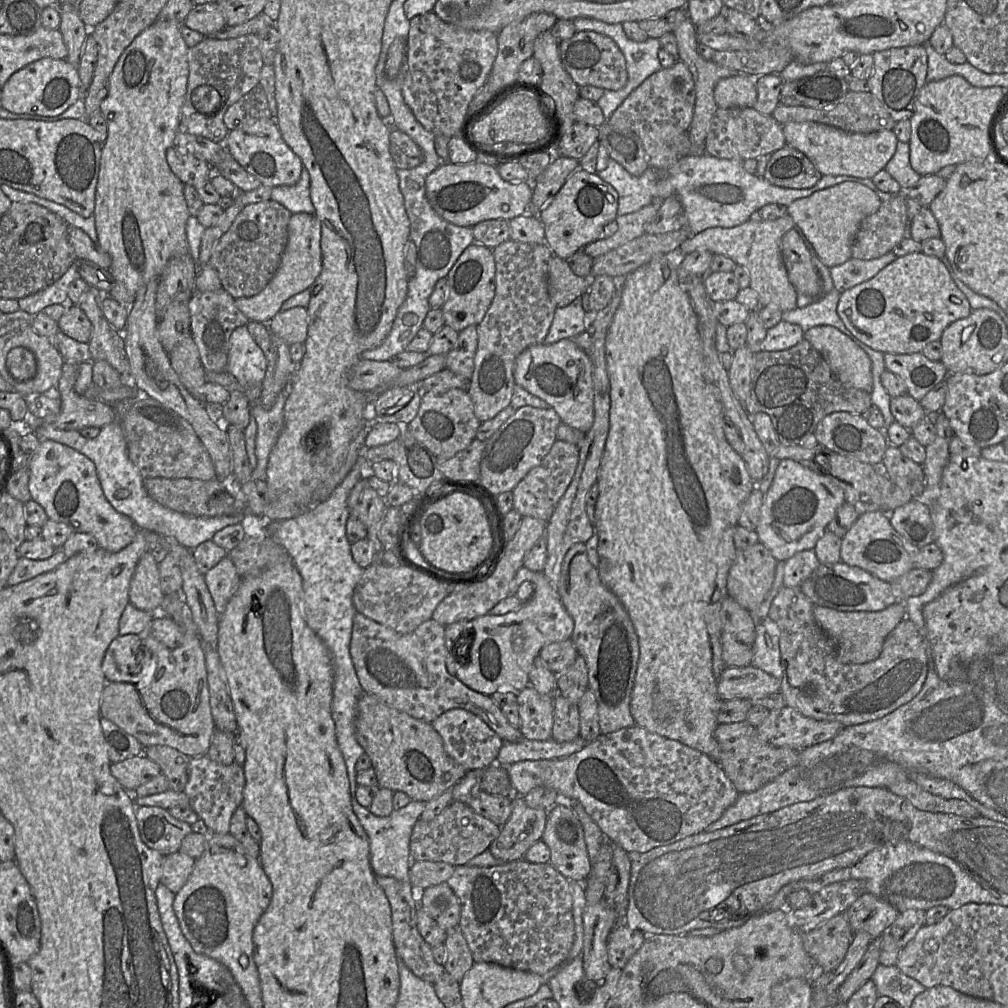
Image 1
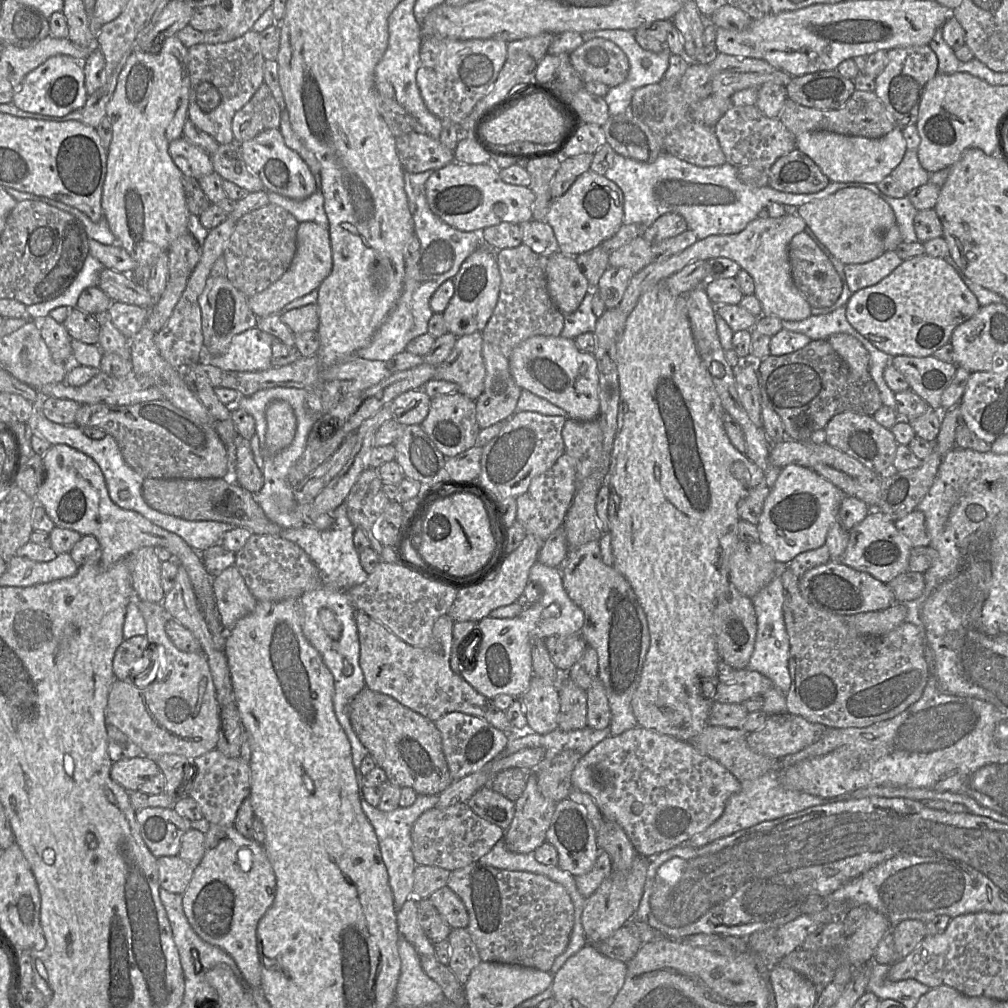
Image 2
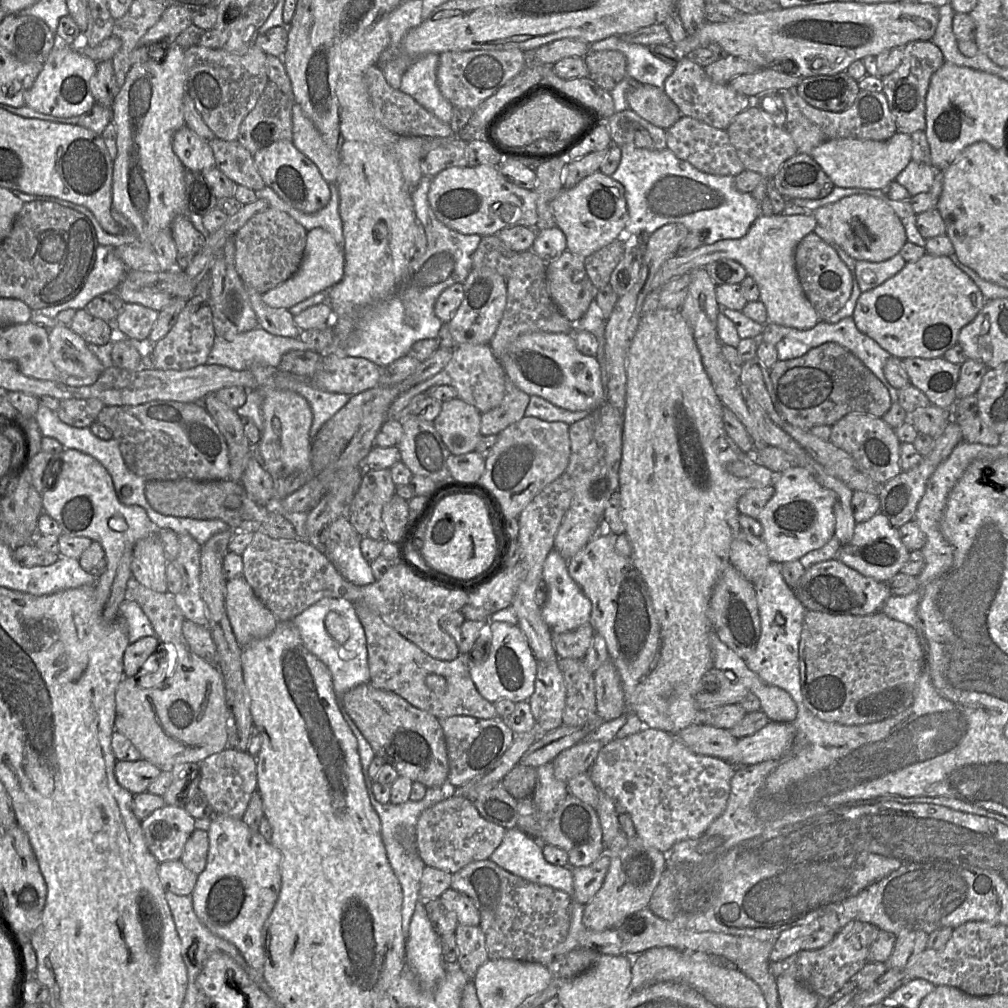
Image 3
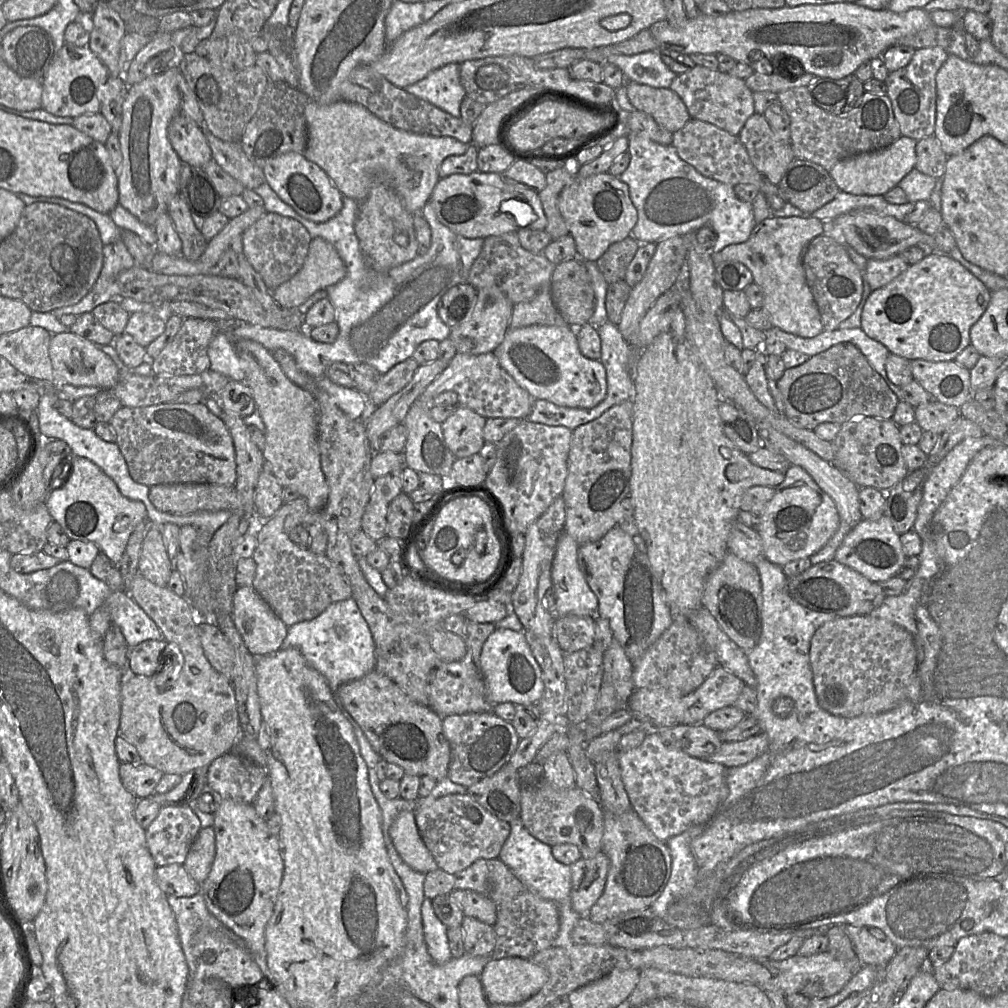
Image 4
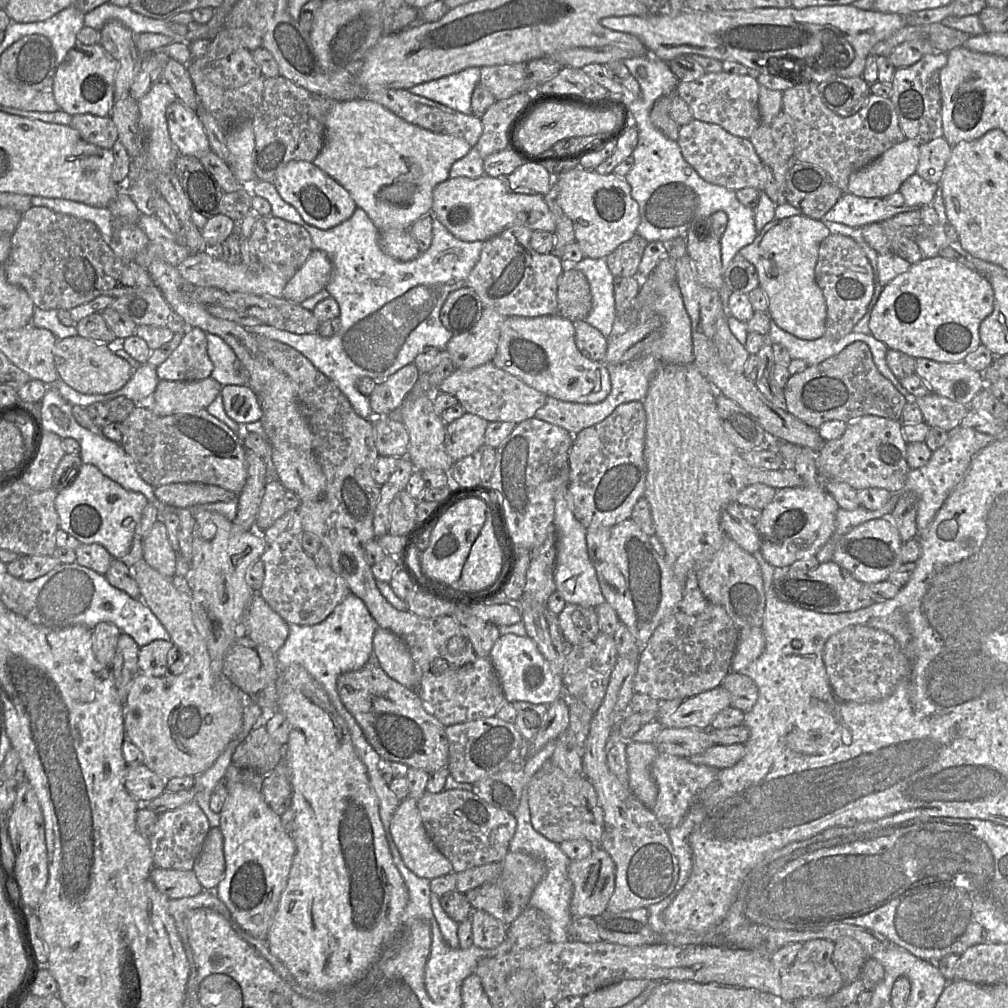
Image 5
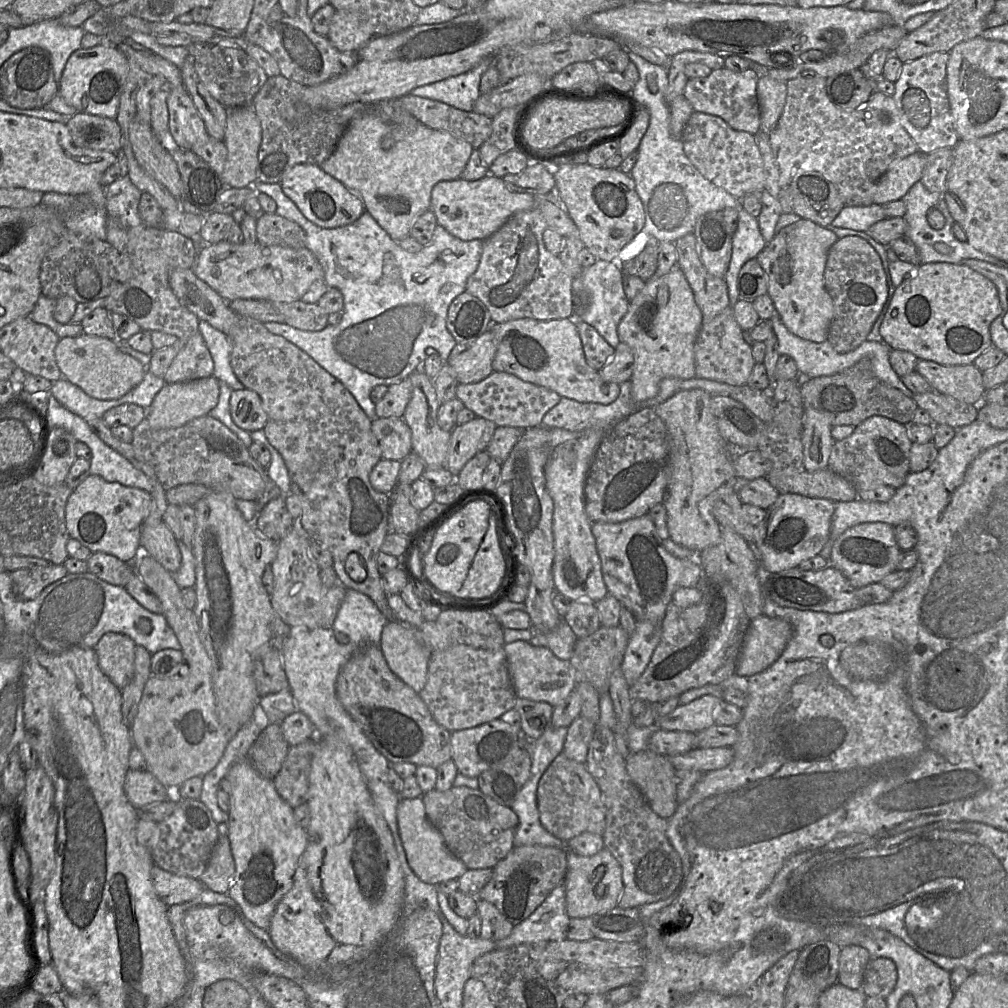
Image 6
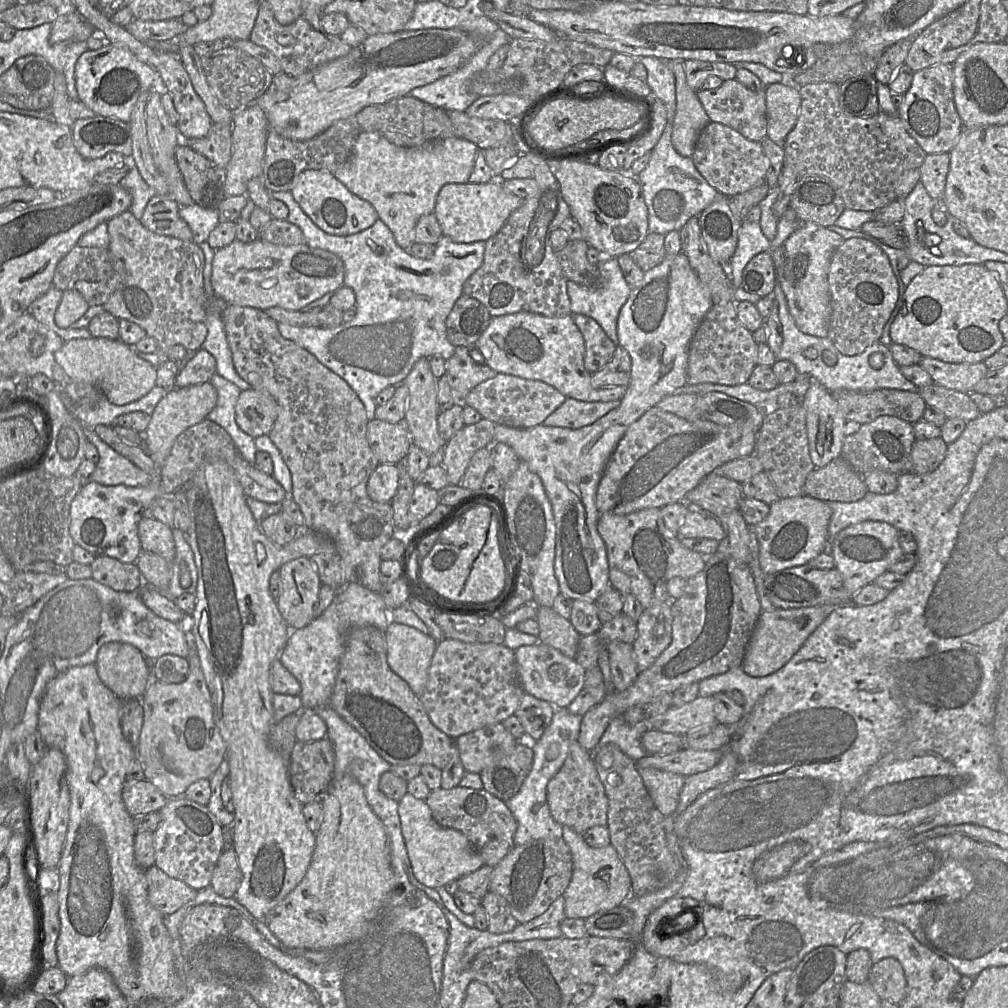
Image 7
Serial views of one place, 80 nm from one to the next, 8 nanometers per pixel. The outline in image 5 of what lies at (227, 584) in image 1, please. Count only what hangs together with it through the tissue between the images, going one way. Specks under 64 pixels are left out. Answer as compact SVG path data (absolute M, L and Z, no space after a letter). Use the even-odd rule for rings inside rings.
M254 593L243 617L245 637L277 652L289 635L289 625L261 597Z

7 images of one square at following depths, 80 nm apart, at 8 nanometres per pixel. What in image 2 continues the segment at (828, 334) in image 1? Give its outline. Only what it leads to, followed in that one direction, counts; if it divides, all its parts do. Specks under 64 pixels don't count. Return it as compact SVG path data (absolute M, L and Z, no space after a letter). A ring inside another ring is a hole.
M837 333L827 341L855 378L871 378L869 353L857 339L846 333Z

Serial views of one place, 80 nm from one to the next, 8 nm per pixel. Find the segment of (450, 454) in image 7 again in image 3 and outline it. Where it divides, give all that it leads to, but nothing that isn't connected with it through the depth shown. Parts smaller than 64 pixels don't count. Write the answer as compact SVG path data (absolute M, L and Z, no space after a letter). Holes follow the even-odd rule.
M459 397L442 402L441 412L433 425L452 455L463 455L475 451L481 434L481 412Z

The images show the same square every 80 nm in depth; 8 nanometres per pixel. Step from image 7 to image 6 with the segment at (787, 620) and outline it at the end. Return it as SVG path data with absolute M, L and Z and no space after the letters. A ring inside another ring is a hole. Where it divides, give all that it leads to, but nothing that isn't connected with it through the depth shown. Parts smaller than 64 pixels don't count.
M761 614L749 625L735 673L751 676L766 670L782 655L792 635L789 622Z

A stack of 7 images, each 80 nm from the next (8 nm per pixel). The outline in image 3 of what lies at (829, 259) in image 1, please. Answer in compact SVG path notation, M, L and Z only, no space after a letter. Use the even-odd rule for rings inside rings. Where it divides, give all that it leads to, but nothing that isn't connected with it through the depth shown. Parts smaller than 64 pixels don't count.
M854 194L817 208L811 215L832 238L835 245L856 261L882 262L900 253L907 242L905 228L894 210L883 200Z

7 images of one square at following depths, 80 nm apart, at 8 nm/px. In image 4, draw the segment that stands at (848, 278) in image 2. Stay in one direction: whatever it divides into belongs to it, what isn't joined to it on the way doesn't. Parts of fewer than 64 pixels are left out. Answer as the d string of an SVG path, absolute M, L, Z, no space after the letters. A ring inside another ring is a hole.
M898 255L886 260L868 259L863 279L871 290L879 289L907 270L909 264Z

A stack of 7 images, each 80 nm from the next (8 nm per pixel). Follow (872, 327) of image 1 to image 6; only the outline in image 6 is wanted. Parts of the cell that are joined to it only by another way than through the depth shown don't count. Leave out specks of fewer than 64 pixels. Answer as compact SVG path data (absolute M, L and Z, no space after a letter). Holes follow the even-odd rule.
M932 262L918 265L917 273L897 286L889 300L887 311L879 327L882 341L891 350L913 353L918 359L942 365L971 364L992 345L990 326L1001 313L995 284L981 273L962 264Z

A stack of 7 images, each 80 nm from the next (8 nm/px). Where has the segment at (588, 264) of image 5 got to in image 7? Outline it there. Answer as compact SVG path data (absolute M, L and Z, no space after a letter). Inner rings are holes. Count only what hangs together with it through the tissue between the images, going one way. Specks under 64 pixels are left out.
M605 257L598 263L601 273L599 287L586 287L571 280L567 281L567 292L571 302L571 314L583 314L593 318L605 331L607 336L619 345L617 321L619 313L627 302L632 288L625 281L617 257Z

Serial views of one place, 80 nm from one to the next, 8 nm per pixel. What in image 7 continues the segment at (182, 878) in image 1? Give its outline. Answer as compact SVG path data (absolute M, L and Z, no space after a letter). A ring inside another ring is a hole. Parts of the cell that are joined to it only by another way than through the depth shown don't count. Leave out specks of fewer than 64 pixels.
M153 865L146 871L148 896L151 904L164 916L176 912L192 901L198 890L182 880L173 878Z

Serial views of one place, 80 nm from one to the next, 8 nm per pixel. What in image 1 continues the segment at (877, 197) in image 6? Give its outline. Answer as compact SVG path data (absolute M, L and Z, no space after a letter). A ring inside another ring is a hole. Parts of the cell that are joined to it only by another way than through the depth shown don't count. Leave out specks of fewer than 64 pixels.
M811 121L785 123L783 133L786 144L808 157L822 175L846 175L868 179L872 179L876 173L885 169L899 141L893 130L867 134L852 133Z

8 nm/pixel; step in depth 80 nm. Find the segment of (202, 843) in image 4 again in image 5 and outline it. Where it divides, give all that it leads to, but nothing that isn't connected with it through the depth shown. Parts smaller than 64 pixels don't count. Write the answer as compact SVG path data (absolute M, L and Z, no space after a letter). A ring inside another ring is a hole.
M212 827L193 871L204 890L215 891L225 874L225 869L223 834L219 827Z

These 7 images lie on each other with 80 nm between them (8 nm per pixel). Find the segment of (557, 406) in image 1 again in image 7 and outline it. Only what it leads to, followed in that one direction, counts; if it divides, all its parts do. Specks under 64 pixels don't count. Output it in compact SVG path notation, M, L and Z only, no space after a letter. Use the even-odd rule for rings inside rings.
M518 312L494 317L473 346L470 355L476 362L486 363L498 373L543 381L567 398L610 402L622 400L626 393L623 386L593 387L592 373L584 364L584 338L572 314L547 317L533 312Z

